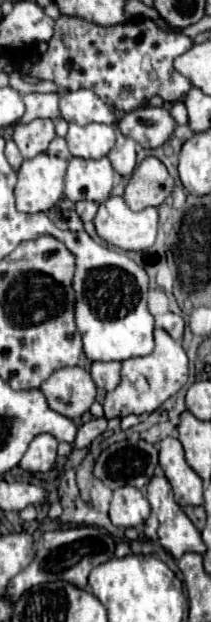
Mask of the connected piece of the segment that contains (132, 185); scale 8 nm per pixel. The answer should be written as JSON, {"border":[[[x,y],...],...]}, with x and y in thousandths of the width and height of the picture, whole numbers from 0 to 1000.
{"border":[[[697,252],[640,268],[611,297],[592,301],[592,326],[630,339],[754,333],[820,304],[820,285],[744,252]]]}

